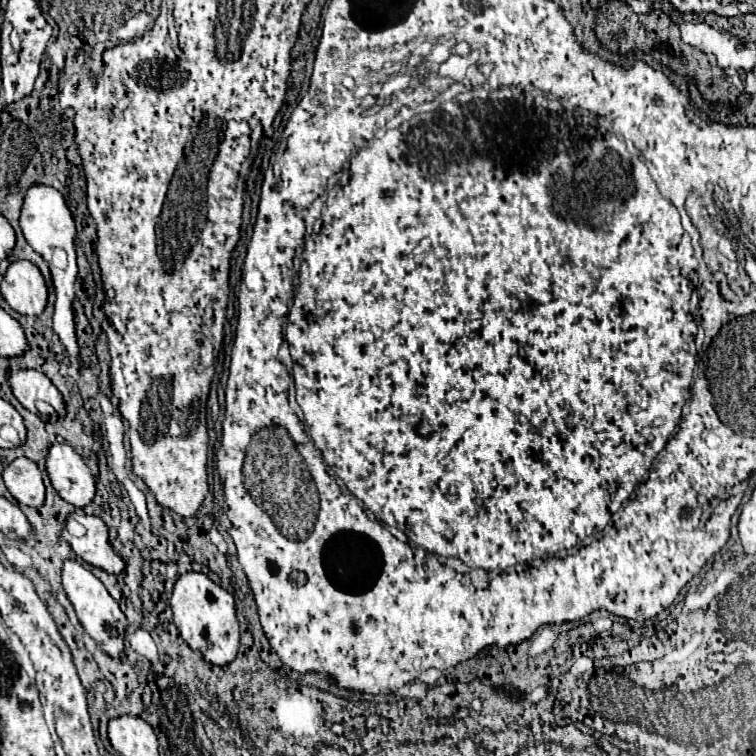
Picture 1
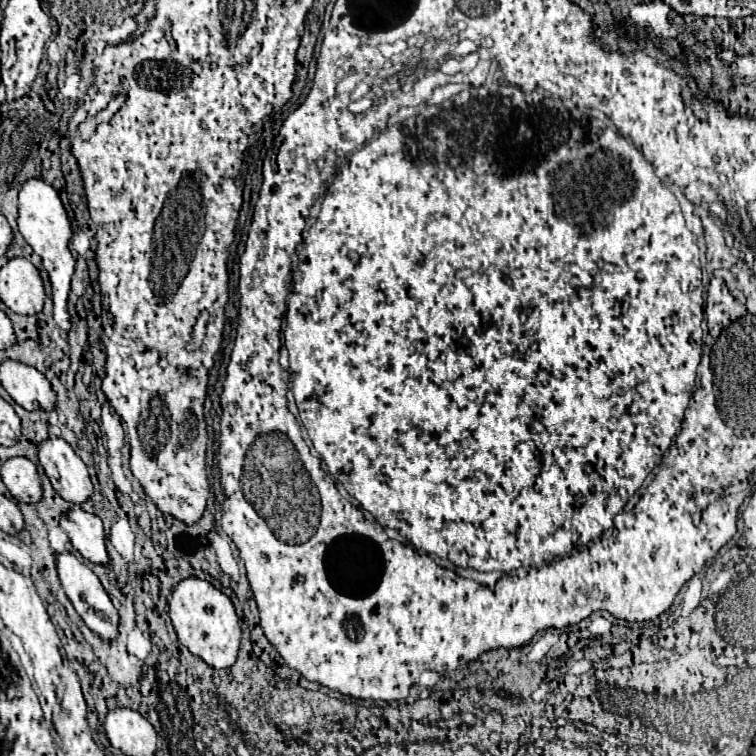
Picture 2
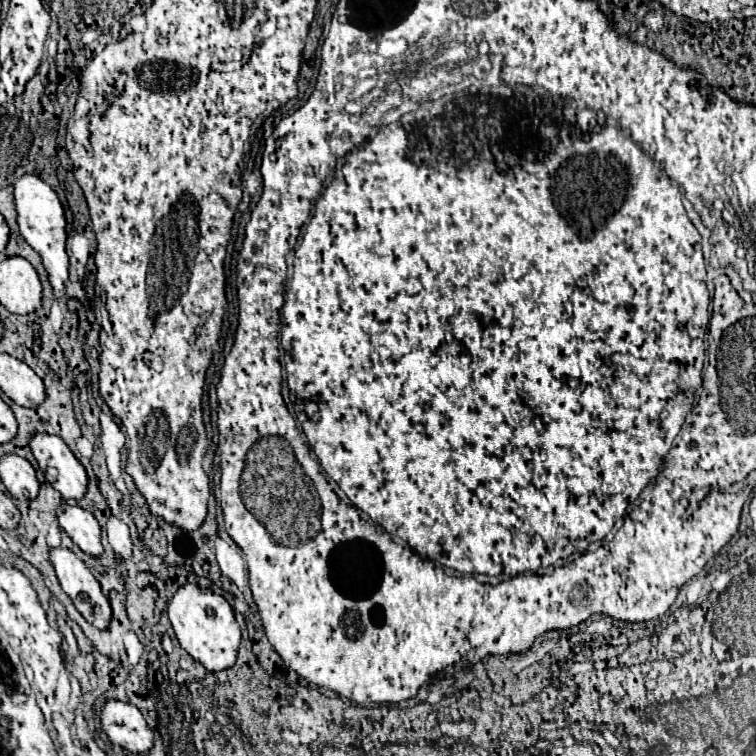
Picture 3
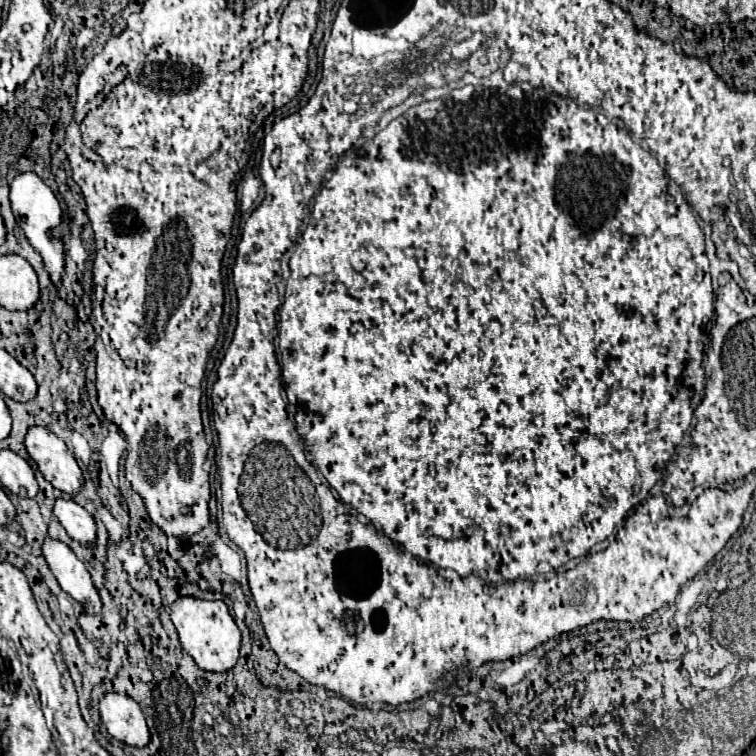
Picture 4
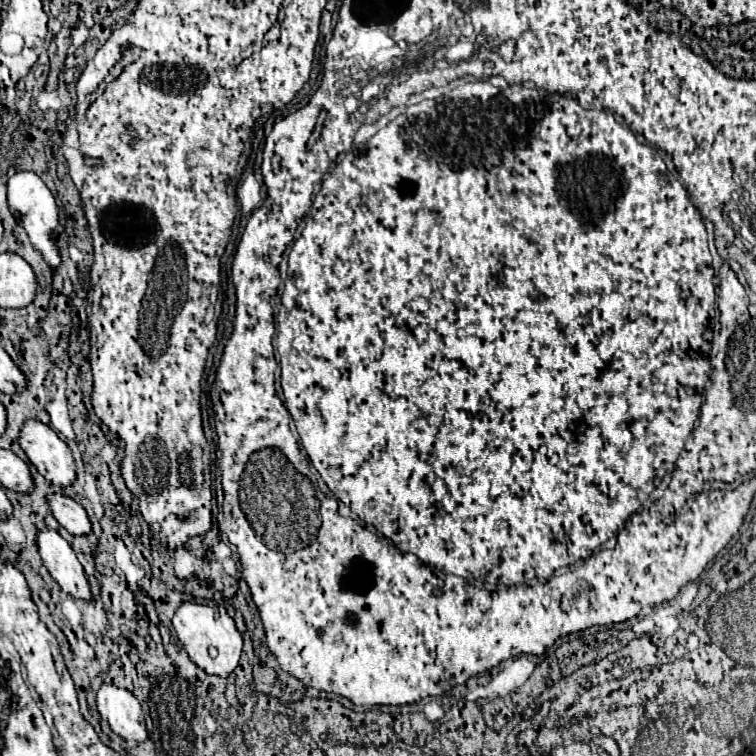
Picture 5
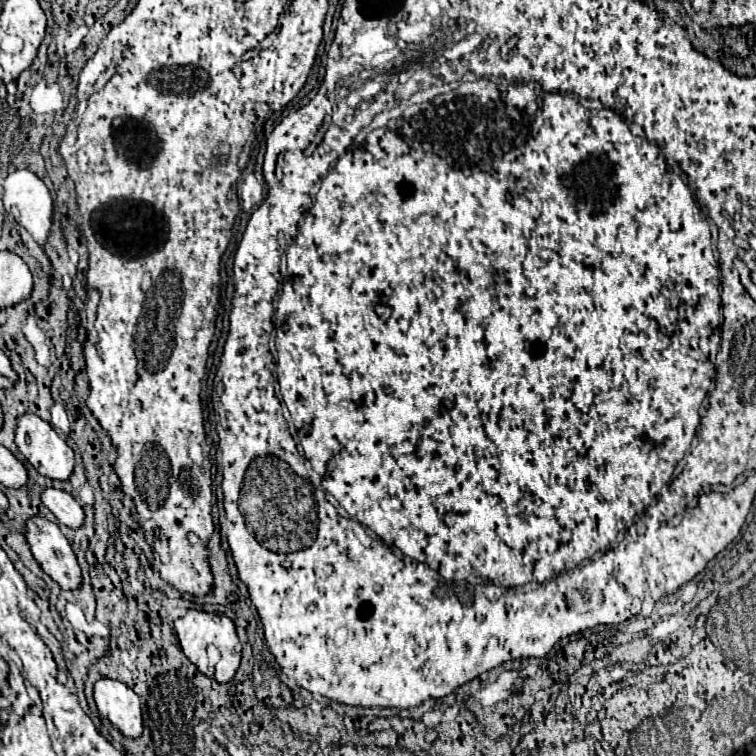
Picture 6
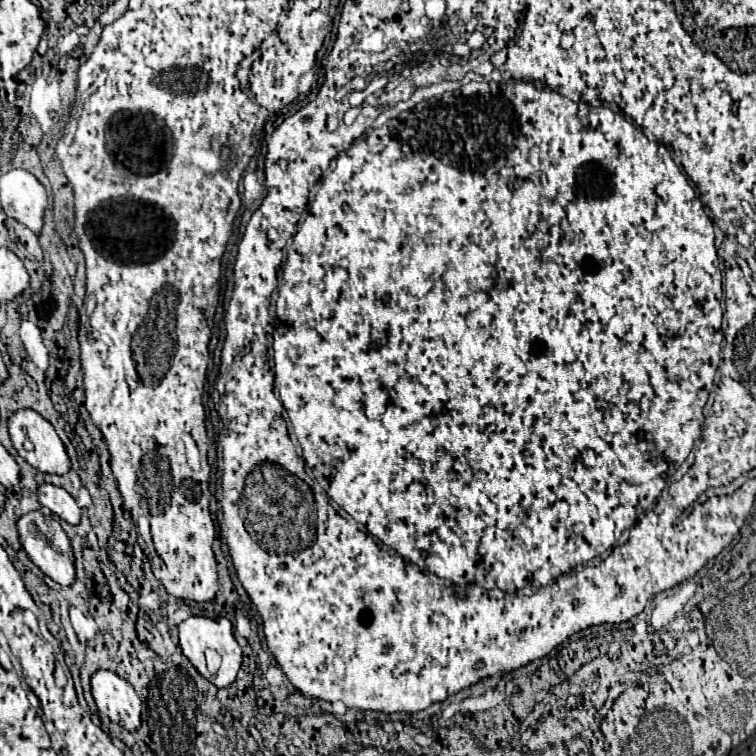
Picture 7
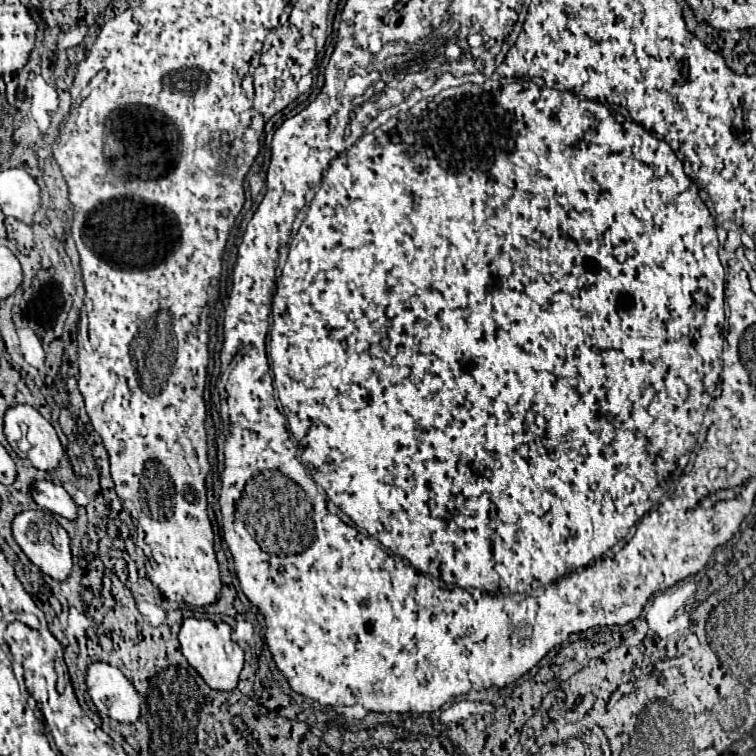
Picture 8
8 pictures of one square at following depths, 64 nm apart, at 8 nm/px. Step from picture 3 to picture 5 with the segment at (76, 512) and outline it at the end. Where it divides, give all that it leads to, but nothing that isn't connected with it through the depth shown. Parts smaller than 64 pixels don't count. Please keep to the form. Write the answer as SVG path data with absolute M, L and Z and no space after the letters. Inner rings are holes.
M52 494L50 508L52 508L52 514L58 520L58 524L62 528L66 528L70 534L84 536L84 534L92 532L92 524L88 520L86 510L72 498L68 498L64 494Z

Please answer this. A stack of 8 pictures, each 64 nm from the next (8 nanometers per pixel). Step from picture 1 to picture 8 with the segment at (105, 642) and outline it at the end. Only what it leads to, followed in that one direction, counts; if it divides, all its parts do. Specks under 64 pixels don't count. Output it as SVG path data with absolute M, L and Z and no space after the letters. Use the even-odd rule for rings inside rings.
M28 510L28 512L22 512L22 514L18 514L14 518L12 530L14 530L14 538L16 538L18 546L30 558L32 564L36 564L44 574L48 574L50 578L54 578L58 582L68 580L68 576L72 572L70 538L68 538L66 530L54 520L54 516L50 512L44 512L44 510Z

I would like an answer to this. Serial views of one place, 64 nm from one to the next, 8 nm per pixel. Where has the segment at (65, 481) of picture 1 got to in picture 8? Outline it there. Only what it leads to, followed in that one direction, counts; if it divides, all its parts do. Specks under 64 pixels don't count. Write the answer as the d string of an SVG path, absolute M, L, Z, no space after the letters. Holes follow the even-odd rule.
M22 404L22 406L10 408L4 418L4 432L12 446L16 446L18 440L22 438L20 424L28 426L26 438L32 444L32 448L24 454L24 458L28 458L34 468L44 470L44 472L58 468L60 460L64 456L64 450L62 450L62 444L56 436L56 430L52 428L52 424L46 418L42 418L42 414L38 410L34 410L32 406Z

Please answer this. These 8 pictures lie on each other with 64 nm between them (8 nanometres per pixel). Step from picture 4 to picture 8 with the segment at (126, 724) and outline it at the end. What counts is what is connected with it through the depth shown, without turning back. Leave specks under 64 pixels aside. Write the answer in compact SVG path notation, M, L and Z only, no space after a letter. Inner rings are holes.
M94 662L88 668L88 692L100 712L122 724L134 724L140 716L140 698L132 682L114 666Z

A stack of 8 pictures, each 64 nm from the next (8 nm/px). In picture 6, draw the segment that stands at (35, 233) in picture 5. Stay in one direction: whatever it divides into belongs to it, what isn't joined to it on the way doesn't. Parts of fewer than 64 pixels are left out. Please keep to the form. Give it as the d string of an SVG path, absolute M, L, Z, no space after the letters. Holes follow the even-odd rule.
M14 170L4 180L4 208L44 246L52 226L54 202L46 184L30 170Z

